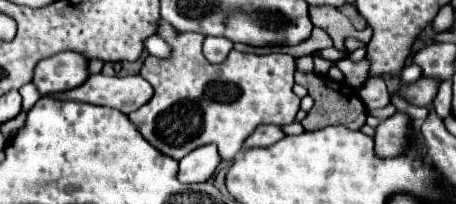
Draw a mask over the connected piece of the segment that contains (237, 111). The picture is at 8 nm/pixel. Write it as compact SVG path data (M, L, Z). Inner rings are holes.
M165 19L157 25L157 35L169 43L171 55L165 59L149 55L145 59L141 77L153 85L155 95L141 109L129 113L129 119L165 155L179 161L193 149L215 143L221 159L231 161L259 125L295 121L301 99L293 93L295 59L291 55L253 55L233 49L223 63L213 65L203 57L205 35L179 33Z

